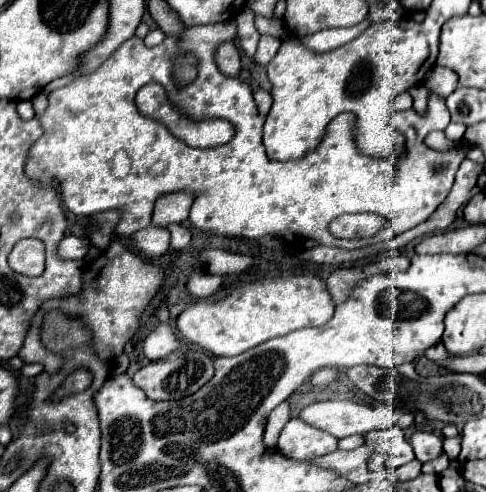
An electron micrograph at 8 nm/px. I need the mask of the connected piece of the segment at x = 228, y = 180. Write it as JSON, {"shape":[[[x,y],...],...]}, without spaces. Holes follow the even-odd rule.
{"shape":[[[222,22],[210,26],[192,26],[186,28],[182,38],[164,38],[160,46],[148,48],[138,36],[126,40],[98,70],[92,74],[80,76],[72,84],[58,88],[50,94],[50,102],[46,112],[42,114],[42,138],[30,148],[30,158],[26,164],[26,174],[30,178],[38,178],[40,182],[56,178],[60,182],[62,200],[66,208],[74,214],[98,214],[104,210],[122,210],[122,218],[116,226],[116,234],[130,236],[146,226],[150,226],[150,204],[156,202],[158,194],[174,192],[174,190],[192,190],[196,192],[196,202],[190,210],[192,226],[200,230],[210,230],[218,236],[246,236],[248,239],[259,240],[266,234],[276,234],[286,244],[298,248],[310,249],[318,245],[335,246],[354,250],[370,244],[386,242],[396,234],[410,230],[412,226],[424,222],[448,196],[454,174],[464,160],[464,152],[436,152],[424,144],[424,138],[432,130],[444,130],[450,124],[450,112],[446,104],[436,94],[430,94],[426,116],[416,114],[412,108],[394,116],[394,128],[404,132],[406,144],[404,154],[392,154],[388,158],[368,158],[354,144],[354,116],[336,116],[322,140],[322,144],[306,154],[300,160],[276,162],[270,160],[262,146],[262,124],[264,116],[256,112],[256,104],[252,98],[252,88],[238,80],[222,74],[214,64],[214,52],[220,42],[232,40],[236,36],[236,22]],[[180,54],[192,54],[198,58],[198,78],[192,84],[178,86],[174,80],[174,58]],[[150,82],[158,82],[166,86],[166,94],[174,98],[174,102],[182,102],[190,114],[198,114],[198,118],[226,118],[234,122],[238,134],[226,146],[198,150],[186,146],[182,140],[174,138],[170,130],[144,114],[138,112],[134,104],[136,92]],[[444,166],[444,174],[436,174],[436,168]],[[352,212],[374,212],[380,214],[386,222],[382,230],[366,240],[338,240],[328,232],[328,224]]]}

